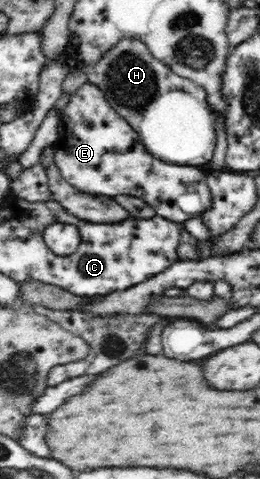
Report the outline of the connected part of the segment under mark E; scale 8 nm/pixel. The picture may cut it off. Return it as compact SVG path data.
M89 82L69 96L66 107L60 112L59 134L50 146L52 162L61 171L67 182L90 195L117 197L131 195L147 202L156 215L183 224L187 219L203 214L213 206L212 196L206 181L207 173L195 166L165 164L151 154L141 142L139 133L107 102L101 89Z

